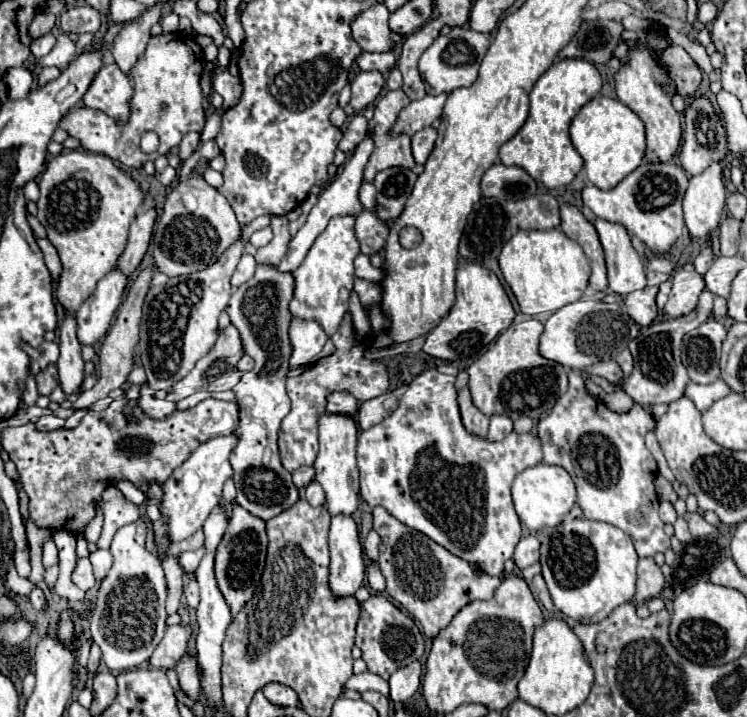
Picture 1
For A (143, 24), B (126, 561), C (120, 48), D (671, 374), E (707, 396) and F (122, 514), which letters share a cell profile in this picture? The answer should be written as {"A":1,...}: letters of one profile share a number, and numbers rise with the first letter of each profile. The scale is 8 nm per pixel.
{"A":1,"B":2,"C":1,"D":3,"E":4,"F":5}

